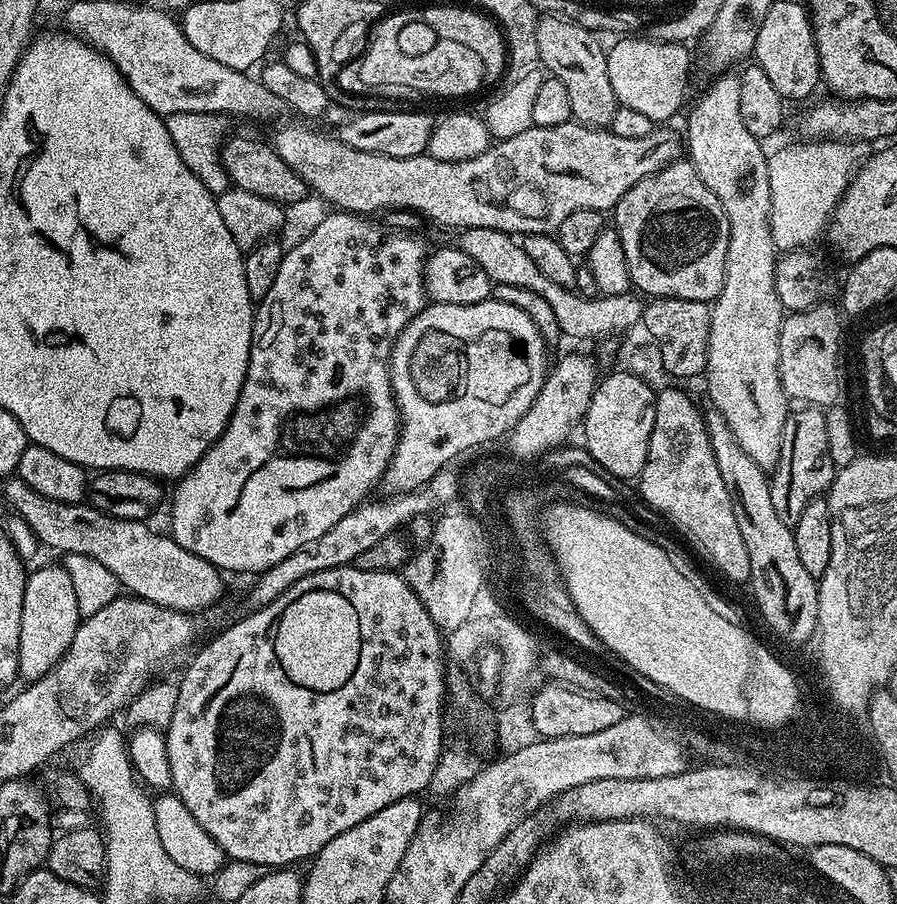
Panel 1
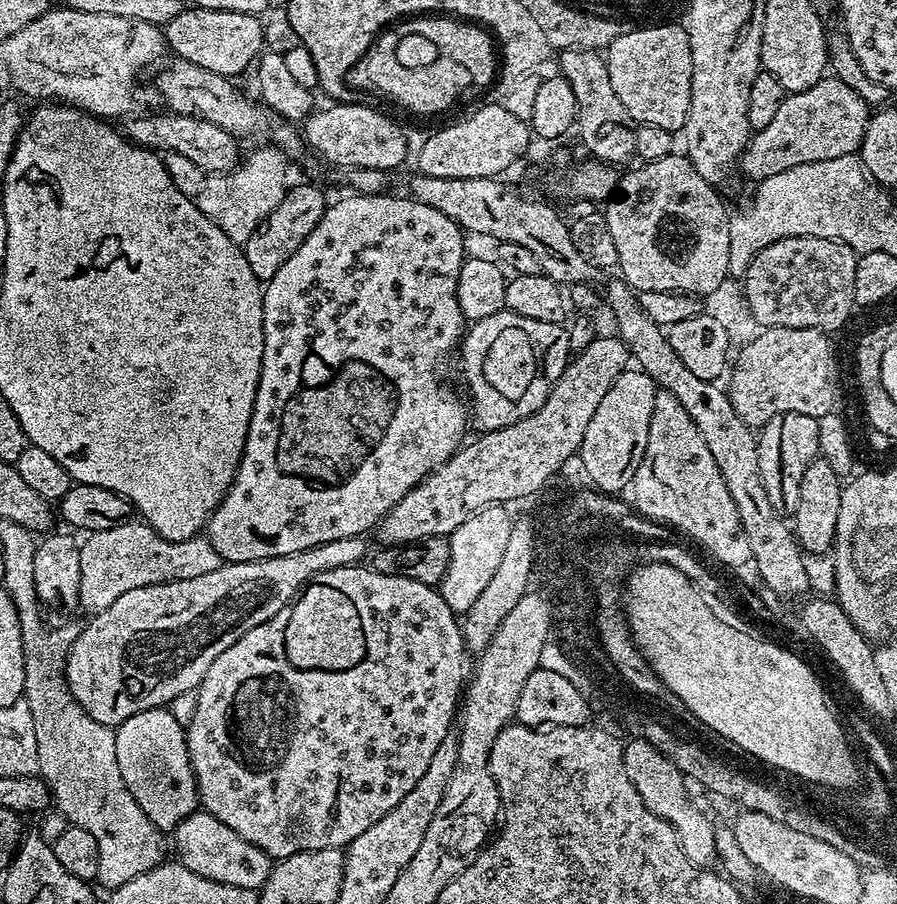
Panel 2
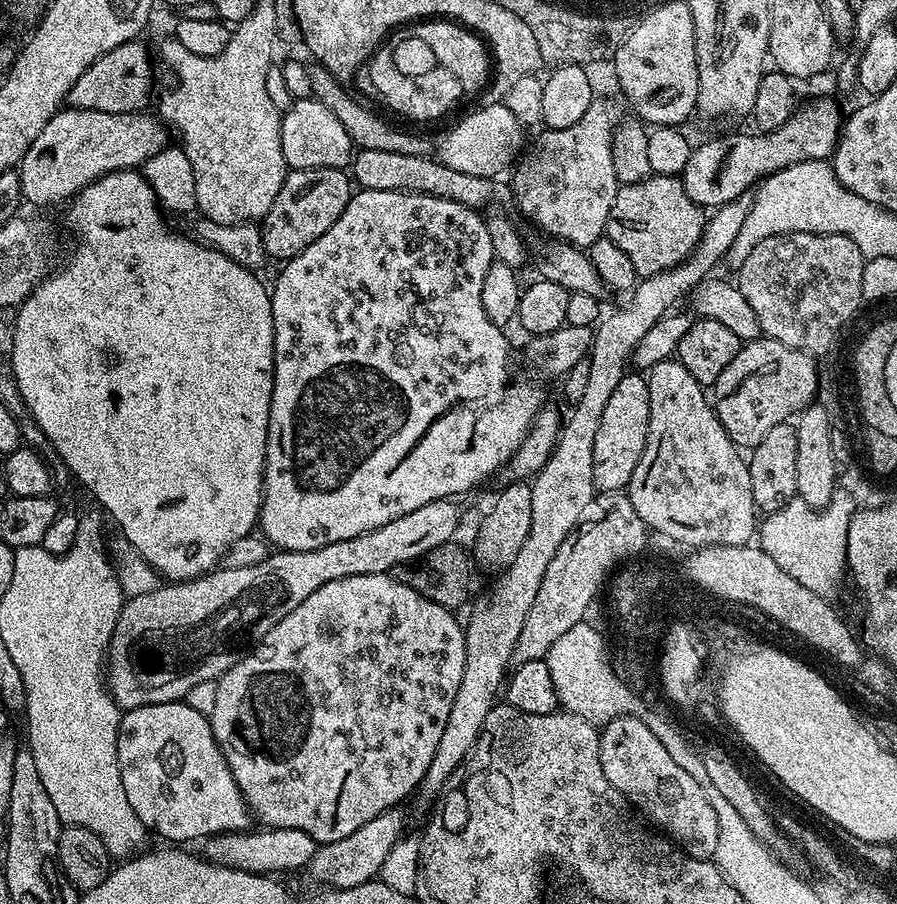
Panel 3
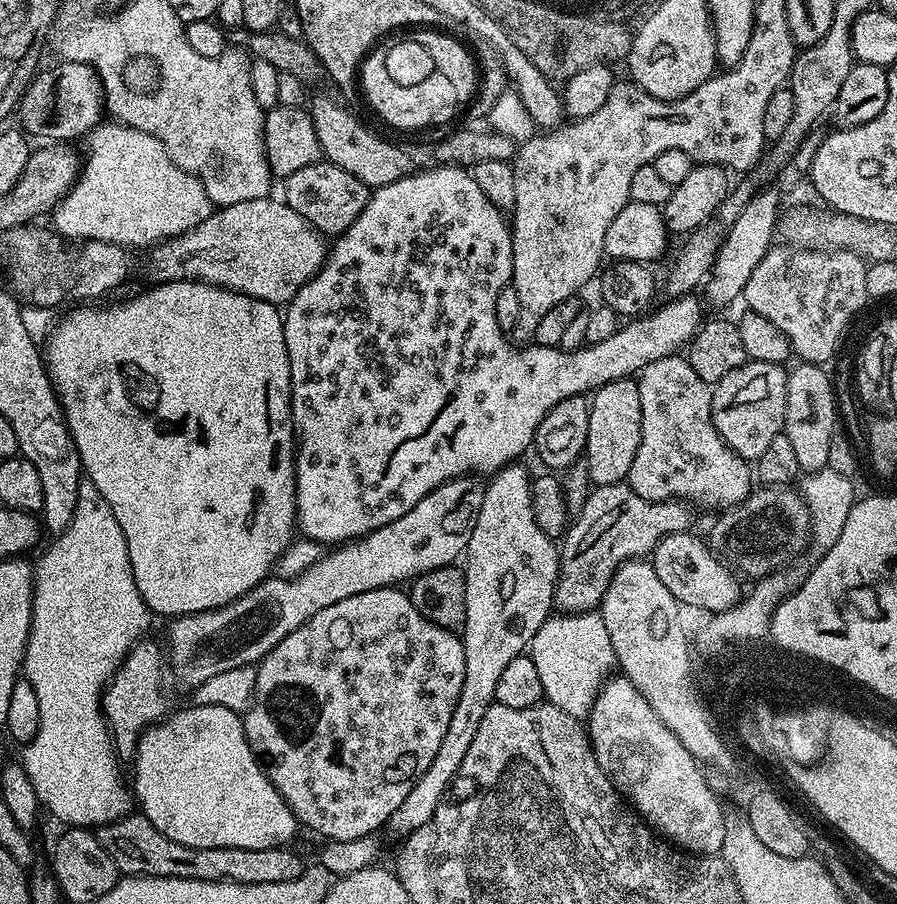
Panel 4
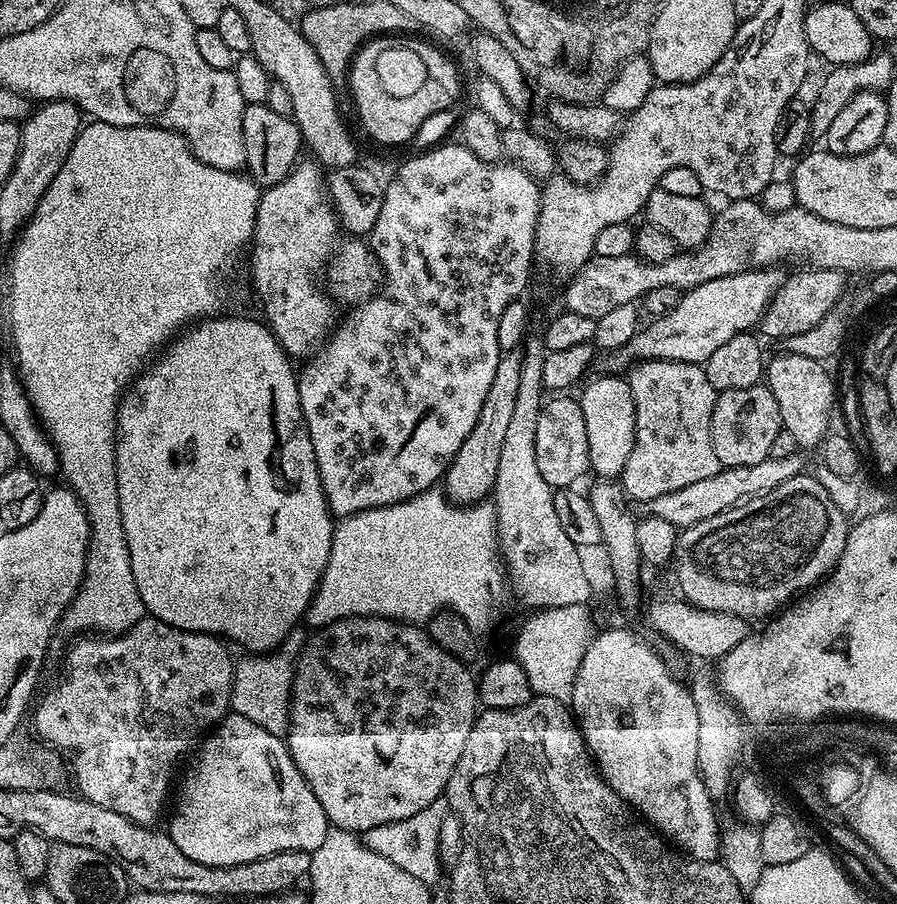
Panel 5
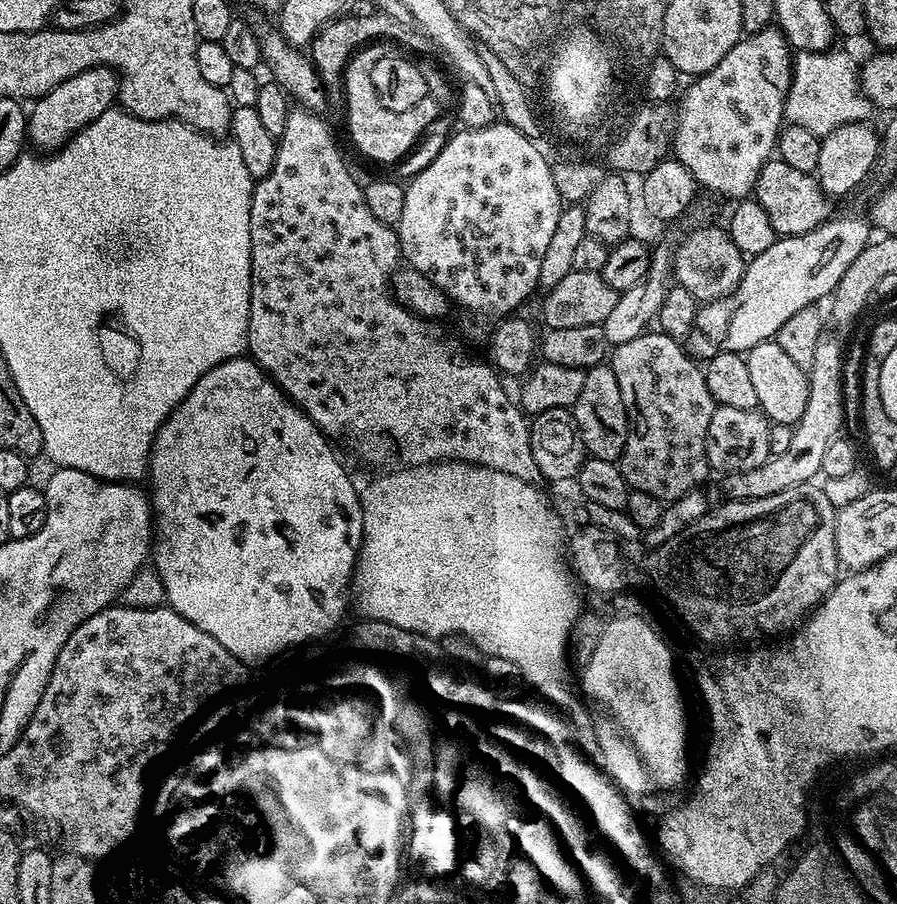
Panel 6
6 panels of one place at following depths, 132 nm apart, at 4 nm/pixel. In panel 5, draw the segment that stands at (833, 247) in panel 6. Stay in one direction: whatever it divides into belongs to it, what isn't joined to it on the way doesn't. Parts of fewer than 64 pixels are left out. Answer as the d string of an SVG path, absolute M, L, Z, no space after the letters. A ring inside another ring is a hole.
M779 267L755 268L749 272L742 274L730 274L722 278L714 278L705 284L699 284L693 288L687 289L681 295L678 306L674 310L670 310L665 316L655 317L652 324L643 325L642 330L629 341L626 352L633 357L633 361L641 360L673 360L674 362L686 362L687 364L704 365L710 358L710 354L714 354L714 350L718 350L718 346L723 346L725 342L730 342L730 338L734 338L738 334L755 329L760 323L760 319L764 317L764 311L768 309L768 304L774 298L774 294L784 283L785 273L780 273Z

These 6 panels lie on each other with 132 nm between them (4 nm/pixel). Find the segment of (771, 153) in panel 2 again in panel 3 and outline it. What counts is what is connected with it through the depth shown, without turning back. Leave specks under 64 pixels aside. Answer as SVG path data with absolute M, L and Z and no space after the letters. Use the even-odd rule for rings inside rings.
M824 96L821 100L801 103L778 130L760 132L756 136L716 136L705 144L697 143L682 173L684 189L705 210L721 208L743 192L755 189L766 176L807 160L828 160L840 141L842 115L840 108Z

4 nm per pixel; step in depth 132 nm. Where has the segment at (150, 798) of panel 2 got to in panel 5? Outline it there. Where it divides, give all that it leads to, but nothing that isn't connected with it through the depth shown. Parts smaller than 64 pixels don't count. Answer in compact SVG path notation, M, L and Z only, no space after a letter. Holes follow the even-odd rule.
M232 712L225 716L215 728L211 729L210 734L203 737L195 756L196 761L193 762L192 768L186 769L187 767L185 767L183 769L183 772L185 771L184 777L182 777L183 772L179 777L178 788L180 784L180 793L177 796L175 793L174 796L176 809L172 812L172 821L166 825L167 834L174 842L174 846L178 846L178 850L182 850L182 854L186 854L186 858L194 858L194 862L202 862L202 866L224 866L230 868L232 866L242 866L246 862L254 862L258 858L266 858L270 854L278 854L279 852L298 850L299 852L312 853L321 845L330 827L328 819L322 810L322 804L318 802L318 798L314 798L314 790L310 790L306 778L292 760L292 755L288 752L287 743L277 733L258 726L258 722L250 722L250 718L242 718L242 714Z

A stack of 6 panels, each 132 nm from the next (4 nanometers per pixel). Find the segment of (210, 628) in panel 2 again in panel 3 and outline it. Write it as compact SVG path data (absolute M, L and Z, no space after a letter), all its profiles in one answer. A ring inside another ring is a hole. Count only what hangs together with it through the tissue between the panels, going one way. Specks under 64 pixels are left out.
M451 499L435 500L418 510L410 510L410 514L402 514L402 518L394 518L394 522L386 522L386 526L378 530L341 542L330 542L330 546L318 550L276 550L257 565L241 568L220 566L196 580L164 582L148 594L125 599L106 653L108 693L122 710L183 701L198 682L219 680L226 670L240 661L241 656L255 648L270 629L278 626L290 610L302 606L318 586L360 574L389 573L397 563L413 563L442 543L451 541L460 524L460 512L452 504L455 503Z

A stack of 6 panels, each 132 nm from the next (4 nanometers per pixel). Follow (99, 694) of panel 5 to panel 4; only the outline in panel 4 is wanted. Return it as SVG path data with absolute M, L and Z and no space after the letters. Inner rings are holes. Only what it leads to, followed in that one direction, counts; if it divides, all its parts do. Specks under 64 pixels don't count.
M141 639L132 645L128 657L120 663L120 669L112 675L108 687L104 690L104 719L108 722L108 731L112 733L112 742L116 745L116 754L120 758L135 757L140 733L151 725L159 724L170 712L166 656L161 645L159 648L154 641L148 639Z

